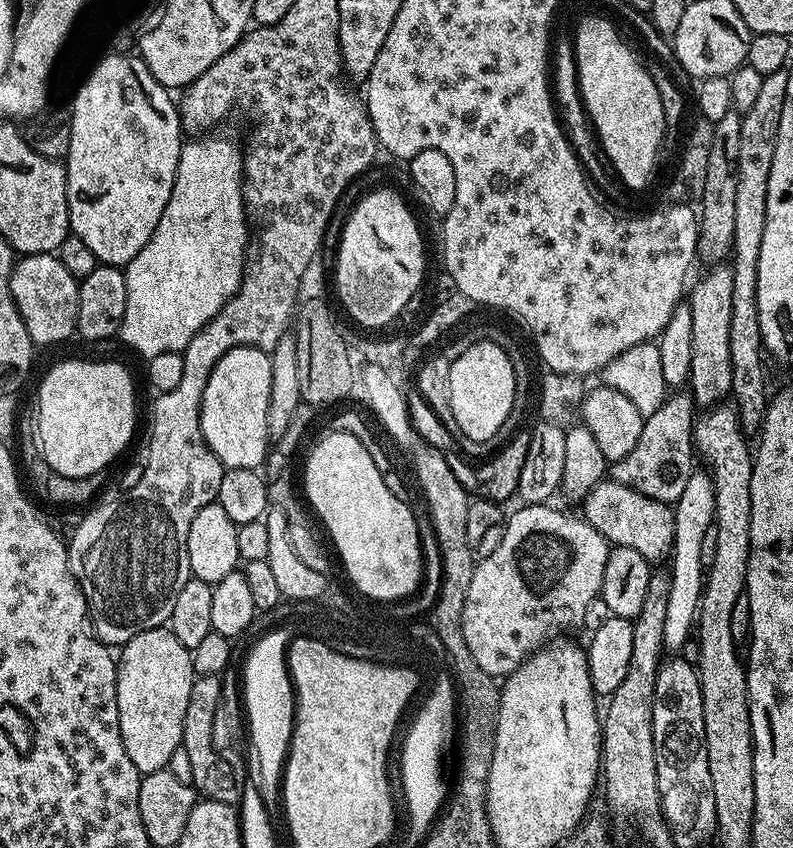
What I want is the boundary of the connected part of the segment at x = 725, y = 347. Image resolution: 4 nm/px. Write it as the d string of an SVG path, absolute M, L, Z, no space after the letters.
M727 263L709 267L704 277L693 283L686 302L694 321L694 354L690 357L688 384L690 395L701 409L707 410L729 399L730 382L730 310L734 295L734 274Z

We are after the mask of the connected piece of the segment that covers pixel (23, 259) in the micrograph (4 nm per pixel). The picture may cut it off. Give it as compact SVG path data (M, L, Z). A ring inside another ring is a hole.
M51 252L21 255L12 265L10 290L18 314L30 334L33 345L60 344L76 332L78 318L78 281L62 266L59 255Z

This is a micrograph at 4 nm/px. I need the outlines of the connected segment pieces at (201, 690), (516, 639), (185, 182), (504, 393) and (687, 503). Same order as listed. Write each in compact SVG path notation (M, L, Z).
M197 676L190 686L190 698L186 705L186 718L182 718L181 748L186 750L190 758L190 774L192 787L203 799L222 802L233 806L239 805L242 791L241 781L228 776L228 768L220 764L221 753L217 751L213 737L214 714L217 713L219 696L223 686L220 676Z
M551 503L546 504L526 504L517 507L517 512L507 517L505 533L502 534L502 540L495 547L494 552L484 560L479 561L474 570L474 578L470 578L470 590L466 590L466 602L462 606L462 638L466 638L466 646L470 650L470 654L474 654L474 662L478 662L478 666L482 666L482 670L486 670L486 674L490 674L493 678L506 678L515 670L523 660L528 659L532 653L543 648L550 640L555 640L567 628L576 628L588 616L588 607L592 603L597 603L600 595L600 587L602 586L602 570L606 568L606 558L608 557L609 543L608 539L602 534L598 534L598 530L594 530L594 526L590 526L587 520L579 515L567 516L564 512L552 508Z
M200 134L189 142L181 143L180 157L178 158L178 170L174 174L174 190L170 190L170 202L166 202L166 210L162 210L162 218L158 218L158 226L154 226L154 234L150 234L150 242L134 254L134 258L123 269L126 278L126 314L122 318L119 339L124 339L141 358L147 358L154 354L166 354L167 352L183 353L187 344L192 341L194 334L208 325L208 320L230 302L230 298L240 289L242 274L244 273L244 262L250 239L250 221L248 213L244 210L244 195L240 185L244 178L244 158L241 145L234 141L227 140L224 136L212 136L216 134Z
M492 338L470 345L460 357L451 361L448 394L449 408L462 434L474 442L494 438L515 404L515 372L507 350Z
M694 470L690 474L686 486L682 490L682 498L678 498L672 508L674 518L674 542L670 553L672 568L668 572L670 578L670 599L666 602L666 622L662 622L662 638L664 647L669 653L676 654L687 640L693 635L696 622L696 612L700 609L700 595L704 589L704 578L706 569L702 566L702 537L706 535L706 530L714 526L716 515L714 514L714 482L707 471Z

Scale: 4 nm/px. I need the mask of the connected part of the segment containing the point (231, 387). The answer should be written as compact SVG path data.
M235 348L222 358L214 366L210 378L204 387L202 394L202 406L200 407L200 425L204 441L208 448L214 450L214 454L224 464L225 469L230 468L254 468L259 469L265 463L270 451L270 437L266 426L266 410L270 402L270 355L257 348Z

